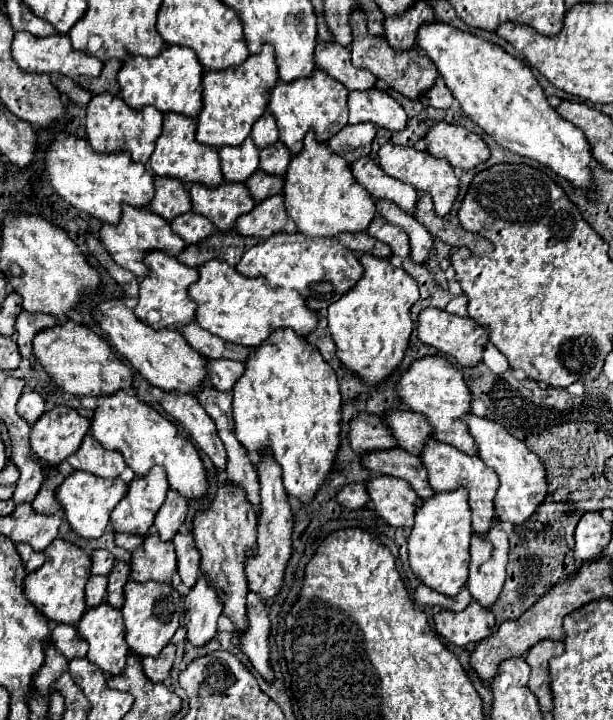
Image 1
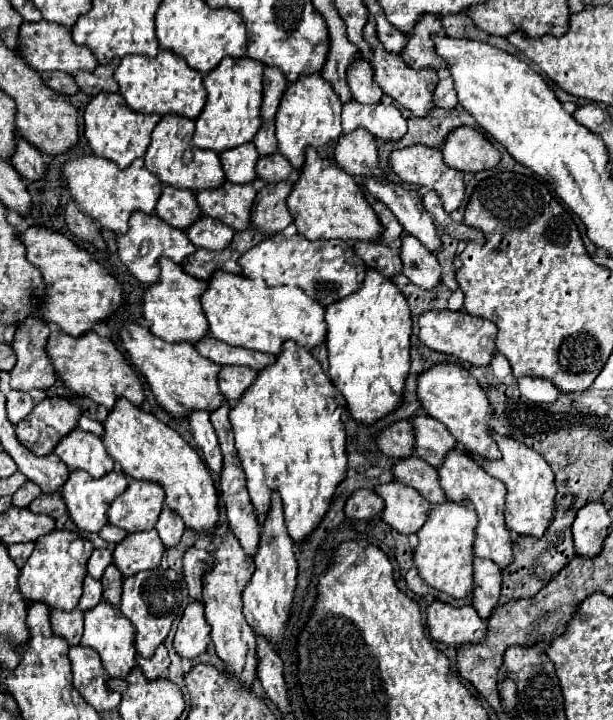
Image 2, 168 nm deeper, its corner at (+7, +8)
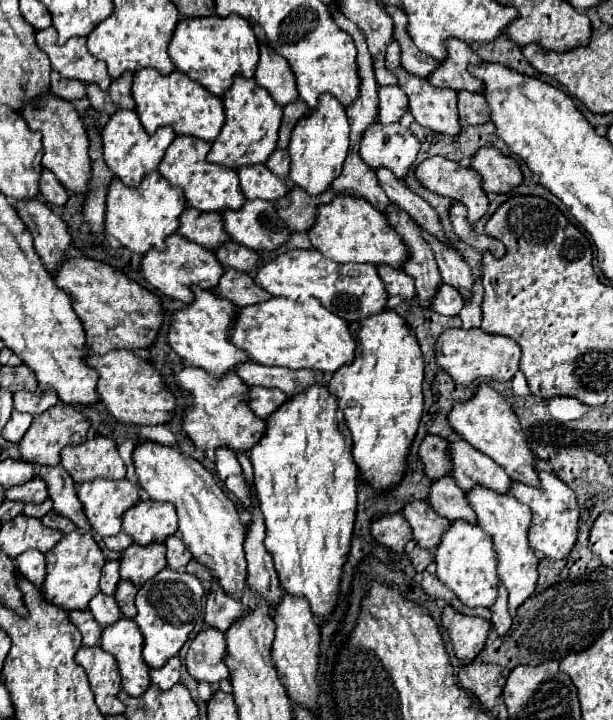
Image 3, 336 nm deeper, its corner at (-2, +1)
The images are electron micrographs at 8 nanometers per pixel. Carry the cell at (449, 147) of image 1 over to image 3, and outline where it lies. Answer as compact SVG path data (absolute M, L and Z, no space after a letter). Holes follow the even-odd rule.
M480 147L472 155L472 169L480 173L486 193L508 193L522 183L516 159L502 155L496 147Z

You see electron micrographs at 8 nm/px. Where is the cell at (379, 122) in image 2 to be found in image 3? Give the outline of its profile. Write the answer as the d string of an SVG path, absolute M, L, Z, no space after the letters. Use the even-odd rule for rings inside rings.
M372 123L368 131L362 133L360 141L360 157L366 165L372 169L388 167L398 179L402 179L416 161L418 149L418 139L400 123Z

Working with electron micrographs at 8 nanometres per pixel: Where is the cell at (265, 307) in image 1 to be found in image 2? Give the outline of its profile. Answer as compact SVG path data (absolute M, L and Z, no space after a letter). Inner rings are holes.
M217 272L209 280L209 288L201 304L209 320L211 336L231 346L277 356L281 354L287 340L293 340L303 348L317 348L327 340L325 308L297 286L273 288L265 280L251 280L245 276Z

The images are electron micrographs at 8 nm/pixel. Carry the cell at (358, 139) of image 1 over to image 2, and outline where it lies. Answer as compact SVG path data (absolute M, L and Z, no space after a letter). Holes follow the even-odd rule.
M355 132L353 136L341 136L341 140L335 146L333 158L337 166L351 176L373 176L385 180L385 174L379 168L379 154L375 146L377 144L373 136L369 136L369 132Z

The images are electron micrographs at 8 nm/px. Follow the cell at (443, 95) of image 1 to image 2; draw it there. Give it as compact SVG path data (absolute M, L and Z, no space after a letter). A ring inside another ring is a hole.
M439 70L437 74L439 74L439 84L437 84L435 94L433 94L435 106L439 106L439 108L455 108L459 104L459 100L457 100L455 84L453 84L453 78L451 78L449 70Z

